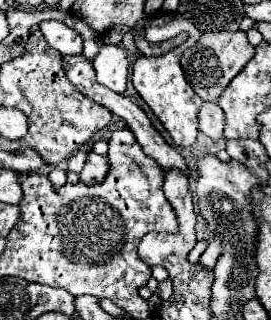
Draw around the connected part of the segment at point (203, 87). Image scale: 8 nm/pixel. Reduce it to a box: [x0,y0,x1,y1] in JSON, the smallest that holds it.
[182,32,254,102]

